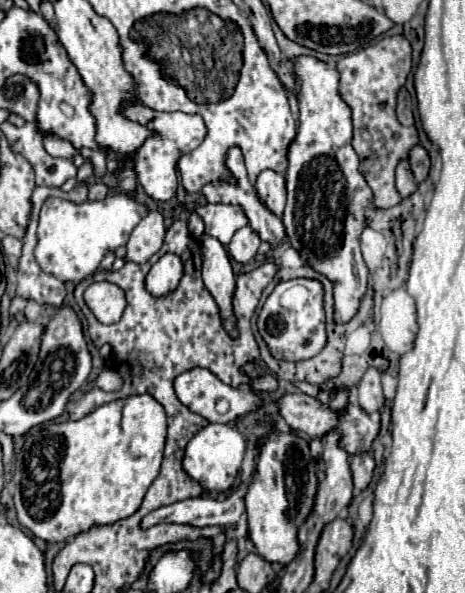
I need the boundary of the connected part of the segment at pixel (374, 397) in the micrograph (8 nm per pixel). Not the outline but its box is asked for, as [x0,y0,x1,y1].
[358,368,384,414]

